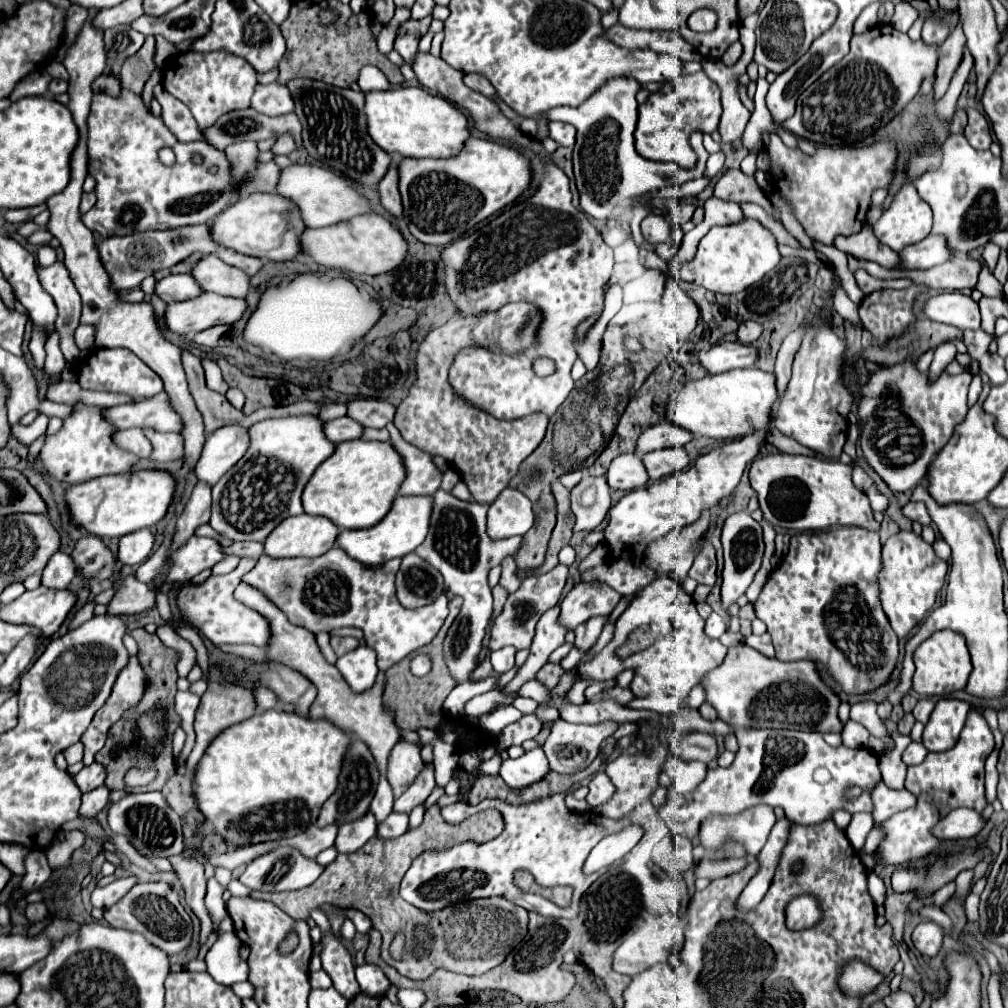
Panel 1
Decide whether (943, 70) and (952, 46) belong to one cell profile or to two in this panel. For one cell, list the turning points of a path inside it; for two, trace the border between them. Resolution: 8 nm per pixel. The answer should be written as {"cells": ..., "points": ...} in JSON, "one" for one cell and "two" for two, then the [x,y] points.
{"cells":"one","points":[[954,58]]}

